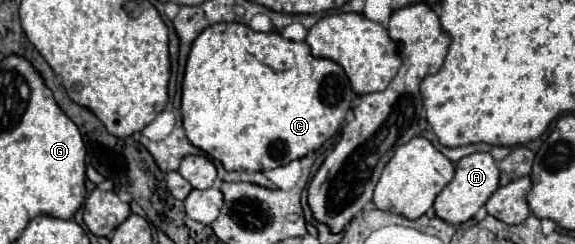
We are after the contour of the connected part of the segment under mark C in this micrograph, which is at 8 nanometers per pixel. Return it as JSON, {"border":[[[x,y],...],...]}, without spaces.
{"border":[[[216,23],[216,25],[206,27],[198,35],[198,39],[194,41],[194,45],[190,49],[182,81],[182,121],[184,121],[185,135],[190,139],[190,143],[194,147],[206,151],[210,157],[218,159],[226,171],[266,171],[266,169],[278,167],[280,163],[286,165],[294,159],[302,159],[306,153],[320,149],[343,126],[346,113],[352,103],[352,97],[354,97],[354,93],[350,89],[350,81],[348,81],[344,69],[338,63],[334,63],[332,59],[312,57],[310,45],[306,41],[300,41],[300,43],[290,41],[274,31],[272,33],[256,33],[248,25],[242,25],[242,23]]]}

